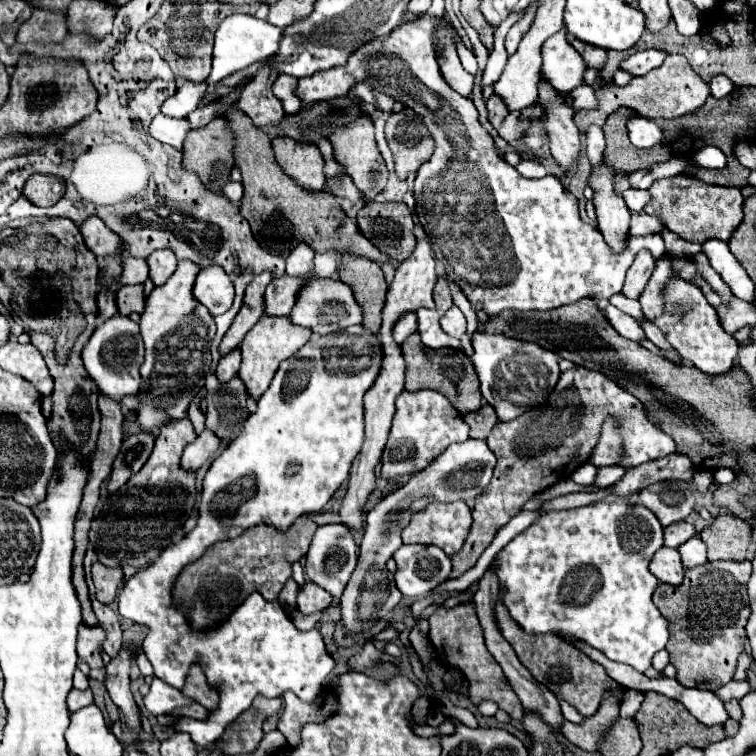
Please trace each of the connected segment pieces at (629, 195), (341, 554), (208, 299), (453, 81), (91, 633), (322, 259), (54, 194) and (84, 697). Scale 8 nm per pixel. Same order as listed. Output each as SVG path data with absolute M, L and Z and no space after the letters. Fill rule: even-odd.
M626 190L624 194L624 200L626 200L626 206L632 210L632 212L642 212L644 206L648 204L650 200L650 194L646 190Z
M342 524L320 526L316 530L312 544L310 544L310 550L306 554L306 576L308 576L308 580L322 586L334 598L340 598L352 572L354 572L354 566L356 566L356 544L354 544L350 530L346 530Z
M208 266L196 278L194 296L210 310L212 316L218 316L232 306L234 284L230 276L226 276L224 268Z
M440 32L438 36L440 38L440 44L442 44L442 54L446 56L440 64L440 72L444 76L444 80L448 82L450 88L456 90L458 94L470 98L472 96L472 74L468 74L462 64L460 64L460 58L456 54L456 48L450 44L450 40L444 36L444 32ZM450 44L450 46L446 46Z
M80 624L78 628L78 658L86 662L90 668L102 668L102 646L106 640L106 630L96 624L96 626L86 626Z
M316 252L312 276L332 278L332 276L336 274L338 262L340 262L340 254L338 254L338 252Z
M34 174L26 182L22 194L38 206L52 206L64 196L64 190L66 182L62 178L50 174Z
M90 688L88 690L72 690L68 694L68 710L70 712L76 712L84 706L90 706L92 702L94 702L94 694L92 694Z

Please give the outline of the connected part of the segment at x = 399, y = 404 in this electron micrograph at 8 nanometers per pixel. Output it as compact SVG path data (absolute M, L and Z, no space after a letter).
M404 390L396 400L396 416L382 454L382 478L390 480L394 476L412 476L424 470L450 444L464 442L468 436L470 426L464 422L460 412L450 404L450 400L446 400L446 396L434 390Z

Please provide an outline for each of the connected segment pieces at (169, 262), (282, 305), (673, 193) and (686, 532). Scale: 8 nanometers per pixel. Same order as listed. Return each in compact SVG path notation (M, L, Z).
M168 248L152 252L148 256L148 266L150 266L150 278L156 286L164 284L176 270L176 256Z
M284 274L282 278L276 278L270 282L270 288L266 288L266 314L272 316L286 316L294 308L294 300L298 298L300 288L306 286L308 276L288 276Z
M686 174L674 176L674 178L662 178L656 180L648 192L652 194L652 200L648 204L648 214L662 218L664 226L672 232L676 232L680 238L688 242L702 244L708 238L720 238L728 240L732 232L742 222L742 204L744 198L738 188L734 186L714 186L706 184L702 180L694 180Z
M674 522L664 528L664 546L678 548L692 536L696 536L696 528L690 522Z

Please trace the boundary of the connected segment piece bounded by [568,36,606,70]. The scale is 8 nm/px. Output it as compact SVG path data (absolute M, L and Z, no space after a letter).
M568 36L568 42L578 48L578 52L582 52L582 58L588 66L594 68L602 68L602 64L606 62L606 50L604 48L594 48L594 44L582 44L582 40L574 40L574 36Z

